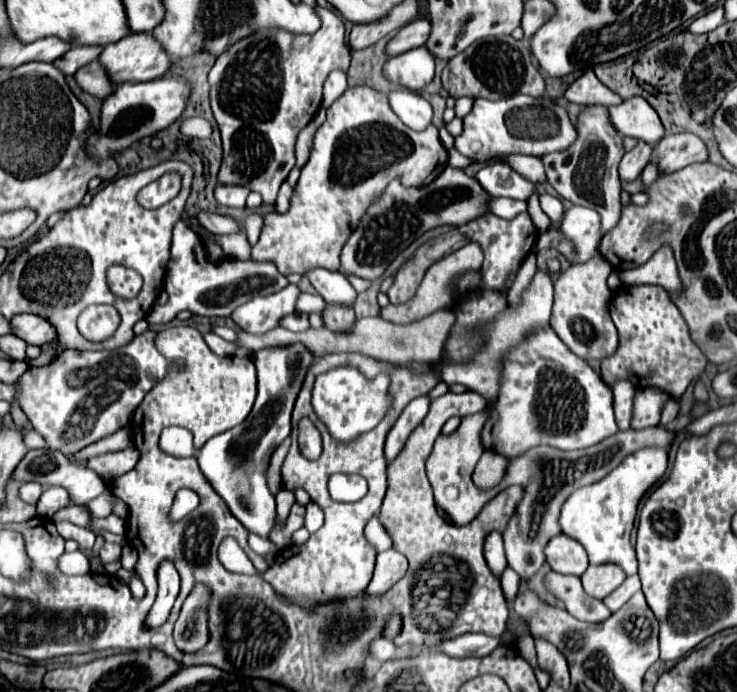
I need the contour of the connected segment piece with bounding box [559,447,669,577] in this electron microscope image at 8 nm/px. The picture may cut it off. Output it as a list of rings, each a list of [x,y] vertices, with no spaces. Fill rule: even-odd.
[[[647,447],[631,453],[623,463],[613,469],[605,479],[573,491],[559,515],[559,527],[565,535],[577,539],[589,553],[589,565],[619,565],[625,575],[637,573],[637,557],[631,545],[631,529],[634,527],[637,505],[643,493],[663,477],[667,469],[669,449],[667,447]]]

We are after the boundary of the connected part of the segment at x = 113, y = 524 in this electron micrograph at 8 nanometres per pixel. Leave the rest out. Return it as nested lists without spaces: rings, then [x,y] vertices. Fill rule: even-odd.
[[[109,515],[105,519],[93,519],[93,525],[117,535],[125,535],[125,519],[117,517],[117,515]]]

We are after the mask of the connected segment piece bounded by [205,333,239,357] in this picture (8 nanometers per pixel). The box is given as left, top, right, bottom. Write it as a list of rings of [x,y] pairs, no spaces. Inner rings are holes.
[[[207,333],[207,335],[205,335],[205,341],[207,341],[207,345],[211,347],[211,351],[213,351],[213,353],[217,353],[219,357],[233,355],[233,353],[235,353],[235,349],[239,347],[239,345],[235,345],[235,343],[227,343],[225,339],[221,339],[221,337],[219,337],[219,335],[215,335],[215,333]]]

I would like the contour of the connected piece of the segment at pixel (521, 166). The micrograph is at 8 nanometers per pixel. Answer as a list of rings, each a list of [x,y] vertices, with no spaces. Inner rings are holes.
[[[503,155],[501,159],[505,163],[509,163],[517,173],[527,177],[529,181],[533,181],[533,183],[545,181],[543,161],[539,157],[533,157],[533,155]]]

